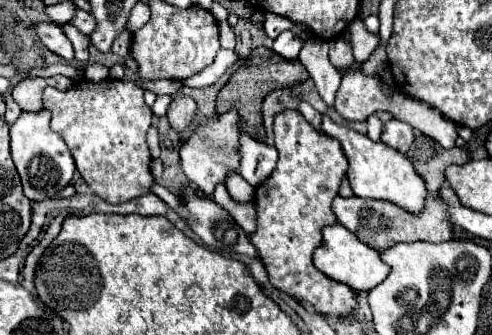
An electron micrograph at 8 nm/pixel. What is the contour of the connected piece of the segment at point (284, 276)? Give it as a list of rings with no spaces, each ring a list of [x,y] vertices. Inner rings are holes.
[[[283,111],[277,115],[273,129],[279,163],[271,177],[255,189],[257,231],[249,239],[269,273],[269,281],[277,289],[295,299],[309,301],[315,311],[325,317],[349,317],[357,305],[355,291],[333,279],[329,281],[311,261],[313,249],[321,243],[321,227],[337,221],[331,211],[331,201],[347,173],[347,159],[339,143],[309,127],[299,111]]]

